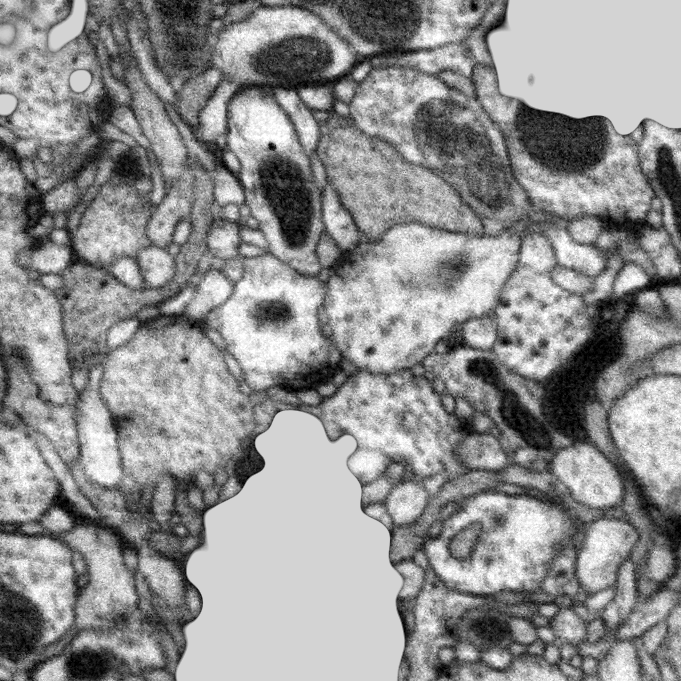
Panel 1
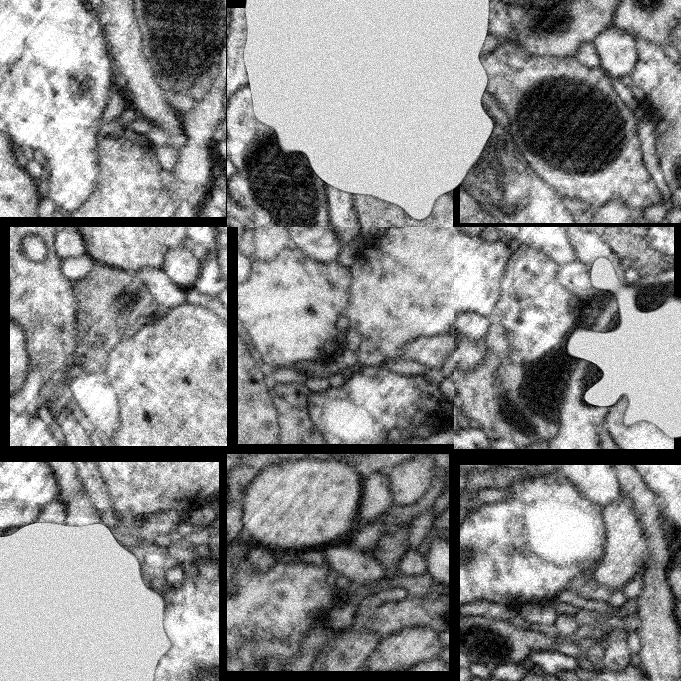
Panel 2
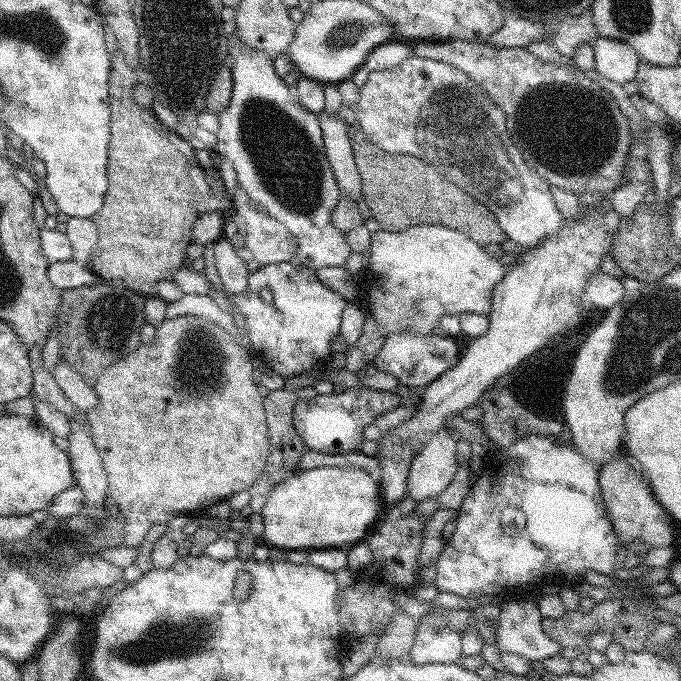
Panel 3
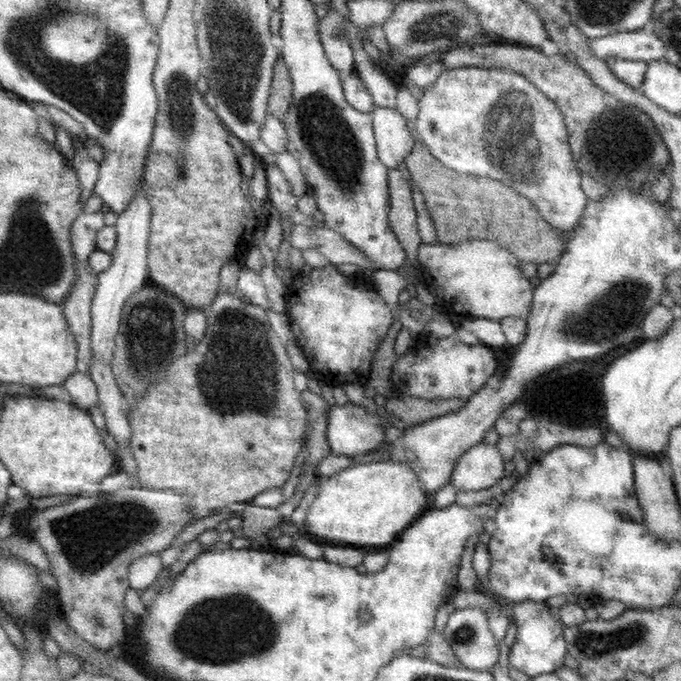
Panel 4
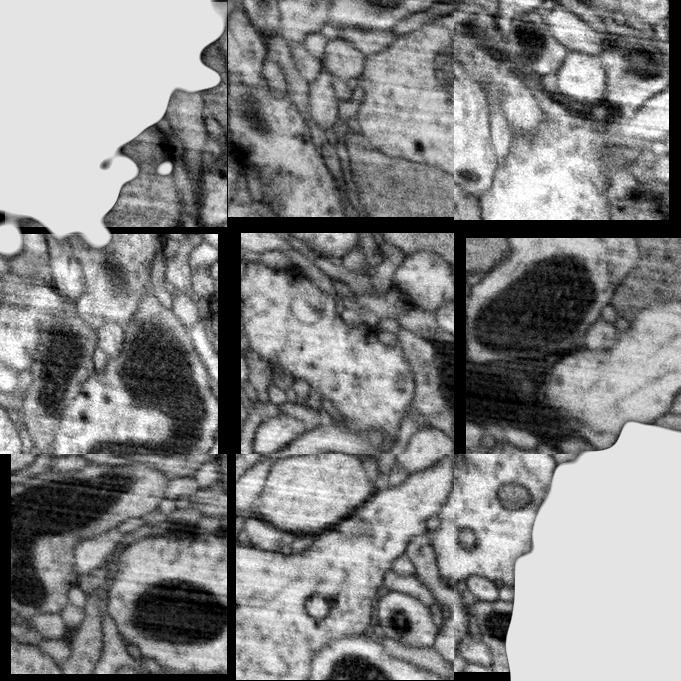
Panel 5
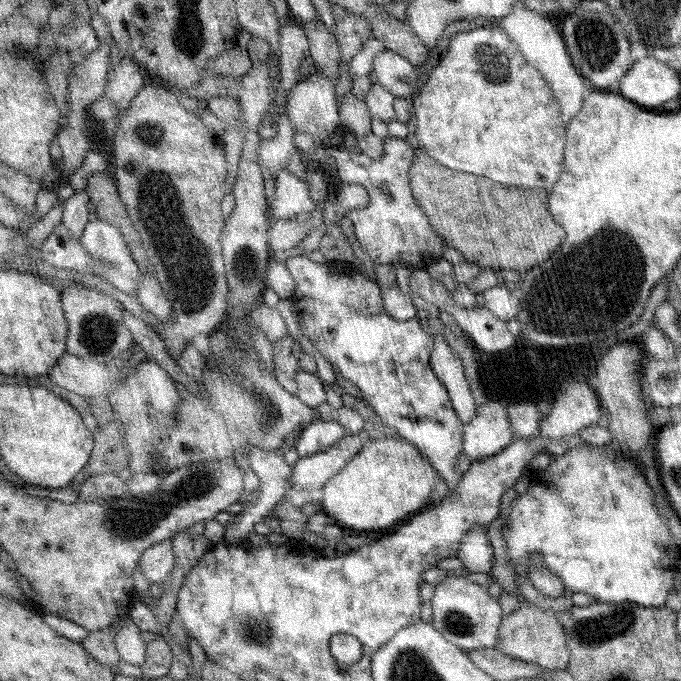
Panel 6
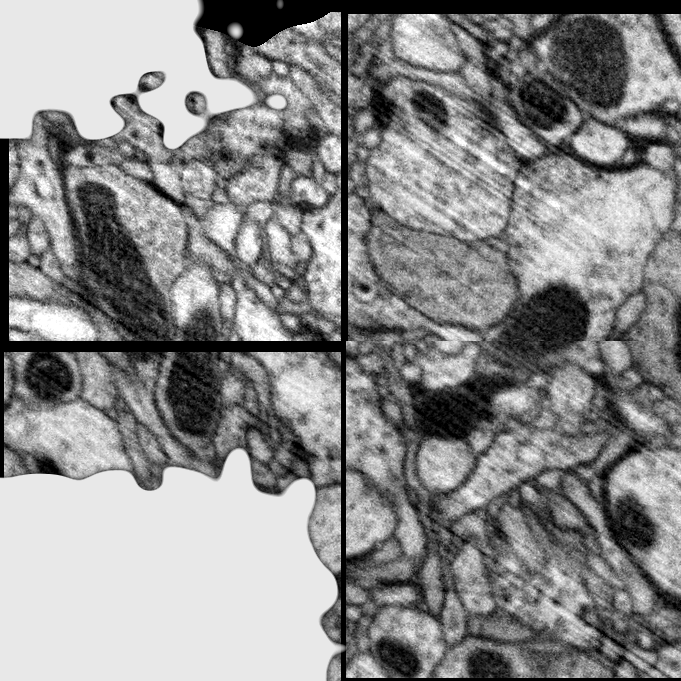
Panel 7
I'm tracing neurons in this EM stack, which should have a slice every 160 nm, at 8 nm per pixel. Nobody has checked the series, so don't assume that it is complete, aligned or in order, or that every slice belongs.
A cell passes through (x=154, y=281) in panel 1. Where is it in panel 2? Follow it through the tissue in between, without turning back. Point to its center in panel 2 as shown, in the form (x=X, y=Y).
(x=185, y=269)

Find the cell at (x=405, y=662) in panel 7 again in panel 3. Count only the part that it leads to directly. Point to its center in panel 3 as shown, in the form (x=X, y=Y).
(x=437, y=642)

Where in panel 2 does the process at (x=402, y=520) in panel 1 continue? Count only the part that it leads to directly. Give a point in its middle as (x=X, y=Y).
(x=411, y=480)

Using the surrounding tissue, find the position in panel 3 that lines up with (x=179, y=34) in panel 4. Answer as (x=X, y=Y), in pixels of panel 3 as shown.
(x=125, y=39)

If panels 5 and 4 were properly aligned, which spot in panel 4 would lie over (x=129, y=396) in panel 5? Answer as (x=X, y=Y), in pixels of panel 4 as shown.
(x=215, y=399)

